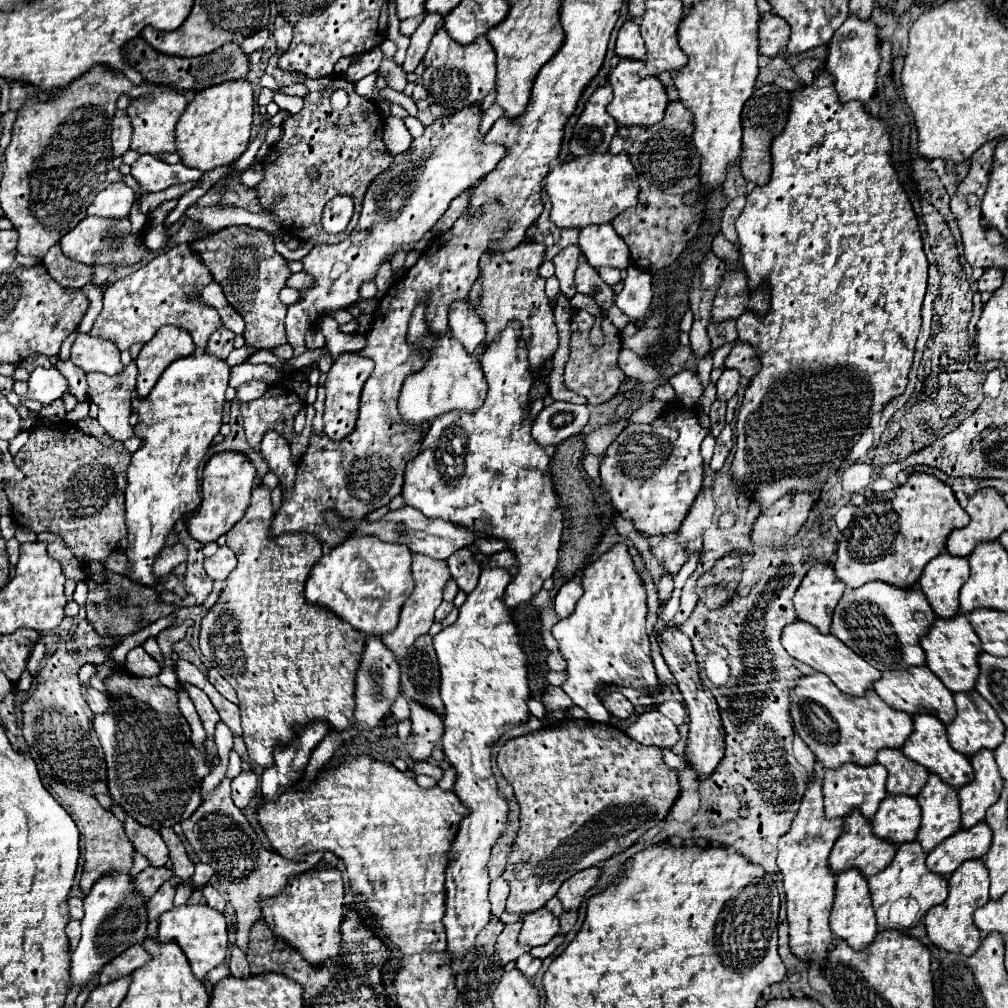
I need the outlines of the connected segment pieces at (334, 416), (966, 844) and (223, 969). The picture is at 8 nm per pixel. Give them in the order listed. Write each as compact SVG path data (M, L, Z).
M343 352L335 358L331 370L327 372L327 382L325 382L325 390L327 390L327 400L325 400L325 434L331 440L343 440L345 436L349 436L349 432L353 432L355 422L357 422L357 412L359 412L359 396L363 390L365 380L371 376L375 362L371 358L359 356L357 352Z
M985 822L973 826L971 830L959 830L927 856L927 868L949 878L965 860L983 858L989 852L989 844L991 832Z
M223 962L221 966L213 968L213 970L207 974L207 980L209 980L211 984L217 984L219 980L223 980L223 978L227 978L227 976L229 976L229 964Z

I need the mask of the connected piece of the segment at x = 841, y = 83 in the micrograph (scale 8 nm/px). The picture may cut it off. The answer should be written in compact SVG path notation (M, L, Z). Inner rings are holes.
M851 14L843 26L833 34L833 40L829 44L829 56L825 70L835 76L835 88L841 102L859 100L867 102L877 88L877 70L881 66L879 56L879 38L877 38L877 26L871 20L861 20L859 16Z

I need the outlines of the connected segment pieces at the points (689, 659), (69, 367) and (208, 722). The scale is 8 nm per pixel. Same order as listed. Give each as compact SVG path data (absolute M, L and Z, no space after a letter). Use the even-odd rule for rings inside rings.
M669 624L669 626L665 626L665 630L661 630L657 634L657 640L659 640L659 648L661 648L663 658L665 658L671 674L675 676L675 680L679 684L679 690L685 698L687 712L689 712L689 740L687 740L685 756L687 756L691 768L699 774L699 780L705 780L715 770L715 766L721 762L723 752L725 752L723 734L719 736L721 716L719 716L719 710L717 710L717 702L715 702L713 694L705 692L705 686L701 684L699 668L697 668L697 660L695 660L689 636L685 636L675 624Z
M57 360L55 364L59 368L59 372L67 378L69 382L69 392L79 400L85 402L85 372L81 372L81 368L77 368L71 360Z
M185 684L183 688L187 690L189 698L193 700L195 708L197 708L197 712L199 712L199 716L201 716L201 722L203 722L203 726L205 726L205 730L207 730L207 736L211 738L213 732L215 732L215 726L217 726L217 722L219 722L219 714L217 714L217 710L215 710L215 706L211 704L211 700L207 698L207 694L205 694L201 688L197 688L197 686L193 686L193 684Z

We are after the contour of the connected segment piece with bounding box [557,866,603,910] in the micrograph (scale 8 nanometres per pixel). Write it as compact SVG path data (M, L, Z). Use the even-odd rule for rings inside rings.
M593 866L593 868L587 868L583 872L577 872L569 880L565 880L565 884L557 892L557 898L563 902L563 908L577 910L581 906L585 894L597 884L601 872L603 870L599 866Z

